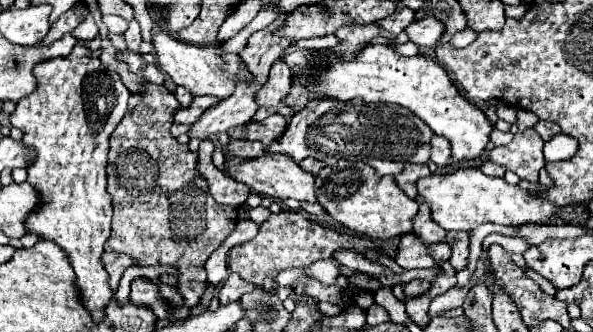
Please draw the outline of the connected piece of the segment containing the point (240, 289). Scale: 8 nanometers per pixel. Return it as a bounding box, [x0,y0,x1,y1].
[218,274,256,304]

